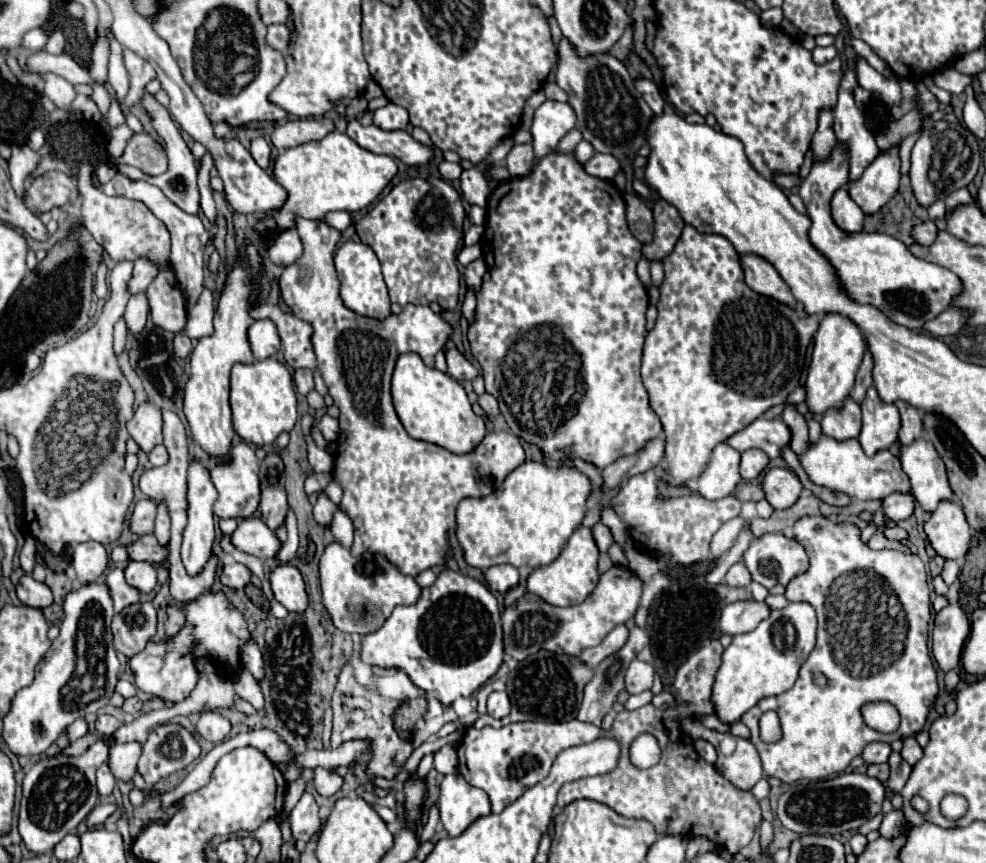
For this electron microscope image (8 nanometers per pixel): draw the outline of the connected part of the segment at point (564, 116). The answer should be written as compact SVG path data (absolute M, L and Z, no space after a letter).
M545 100L535 110L531 124L535 158L541 158L545 156L545 152L551 152L573 126L575 126L575 112L569 104Z

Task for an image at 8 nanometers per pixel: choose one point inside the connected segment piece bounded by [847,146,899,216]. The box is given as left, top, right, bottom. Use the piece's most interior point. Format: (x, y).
(878, 184)

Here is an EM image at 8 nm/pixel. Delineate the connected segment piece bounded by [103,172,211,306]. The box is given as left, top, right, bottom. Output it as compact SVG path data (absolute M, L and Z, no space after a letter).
M115 174L115 178L111 178L111 182L107 182L103 186L103 192L109 194L109 196L125 196L125 198L133 198L133 200L139 200L143 204L147 204L153 214L157 218L161 218L165 222L165 226L169 228L169 234L171 234L171 242L173 242L173 248L171 248L171 266L173 266L173 272L175 272L175 278L177 278L177 284L183 292L183 298L187 302L187 306L193 306L203 290L203 268L205 268L205 248L207 248L207 242L211 240L211 232L207 232L203 228L203 222L199 216L193 216L193 214L187 214L183 212L181 208L177 208L171 200L165 198L165 194L149 184L147 180L139 180L139 182L131 182L129 178L125 178L123 174Z

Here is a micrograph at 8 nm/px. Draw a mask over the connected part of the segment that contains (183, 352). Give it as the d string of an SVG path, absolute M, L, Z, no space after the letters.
M179 334L175 340L173 340L173 348L175 348L175 354L179 358L189 358L191 350L193 350L193 344L191 340L185 336L185 334Z

